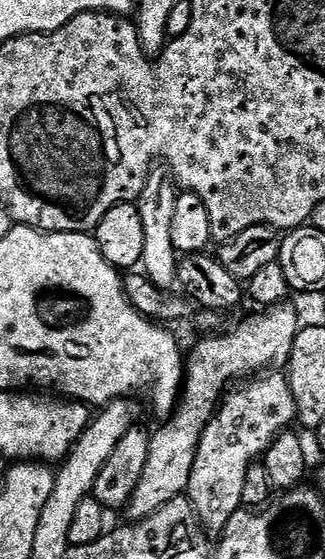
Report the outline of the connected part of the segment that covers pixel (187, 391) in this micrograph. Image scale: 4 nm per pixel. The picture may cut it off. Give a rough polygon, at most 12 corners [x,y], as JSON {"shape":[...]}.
{"shape":[[283,302],[188,352],[179,402],[150,434],[123,508],[146,519],[188,492],[230,384],[288,364]]}

